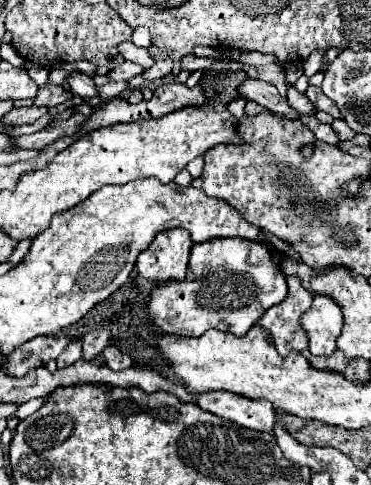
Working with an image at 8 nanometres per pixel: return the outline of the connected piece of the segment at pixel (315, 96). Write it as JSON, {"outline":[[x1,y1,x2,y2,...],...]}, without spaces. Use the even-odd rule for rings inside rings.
{"outline":[[309,85,307,87,307,91,305,91,305,95,307,95,307,99,317,107,317,109,321,109,321,111,325,111,325,113,329,113,329,115,333,115,335,119,339,119,341,115,339,115,339,109,333,105,333,101,321,91,321,87,315,87,315,85]]}

